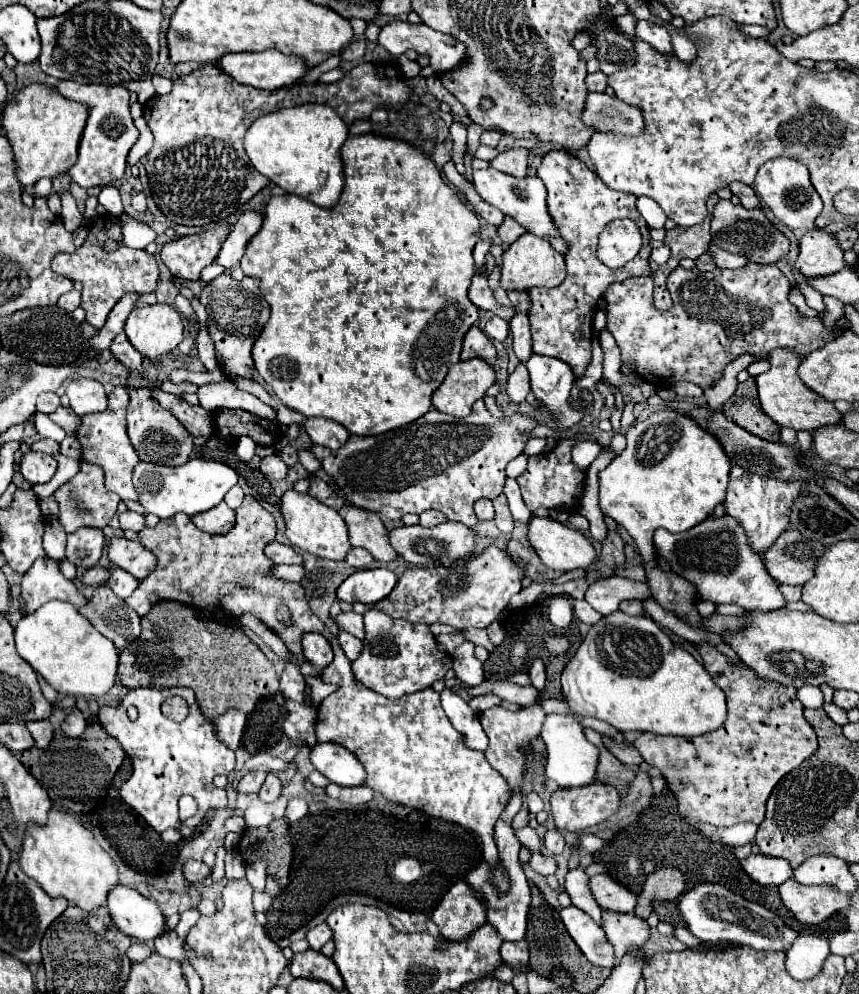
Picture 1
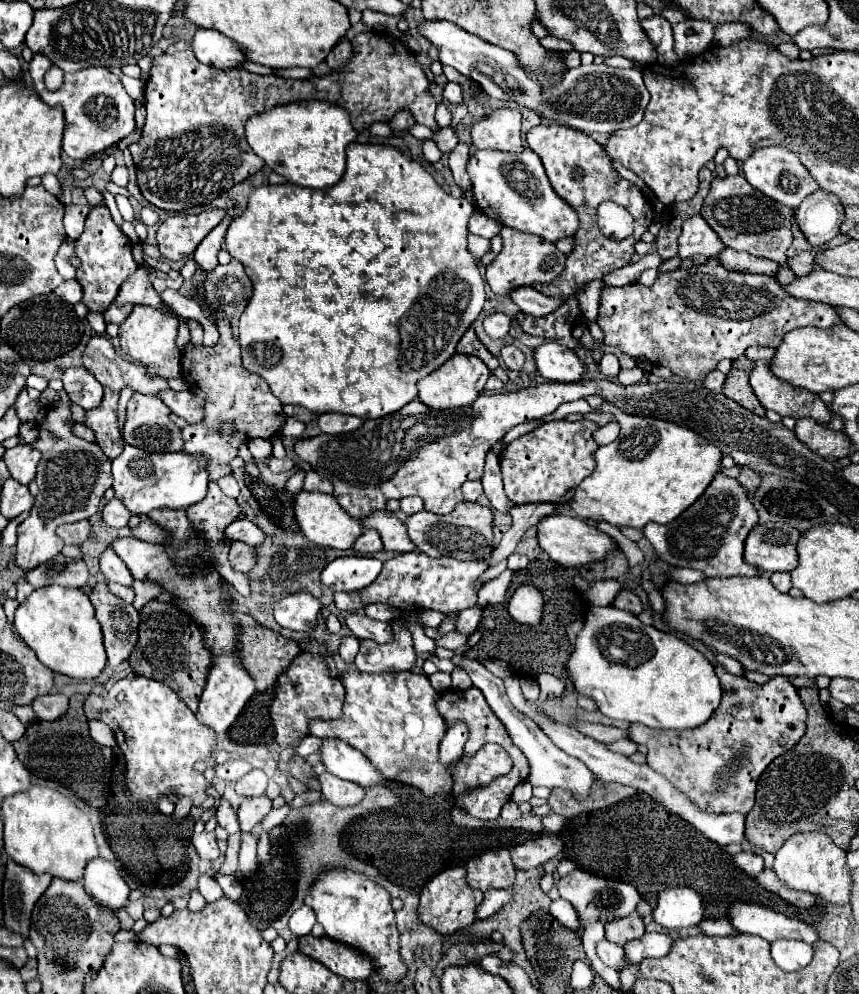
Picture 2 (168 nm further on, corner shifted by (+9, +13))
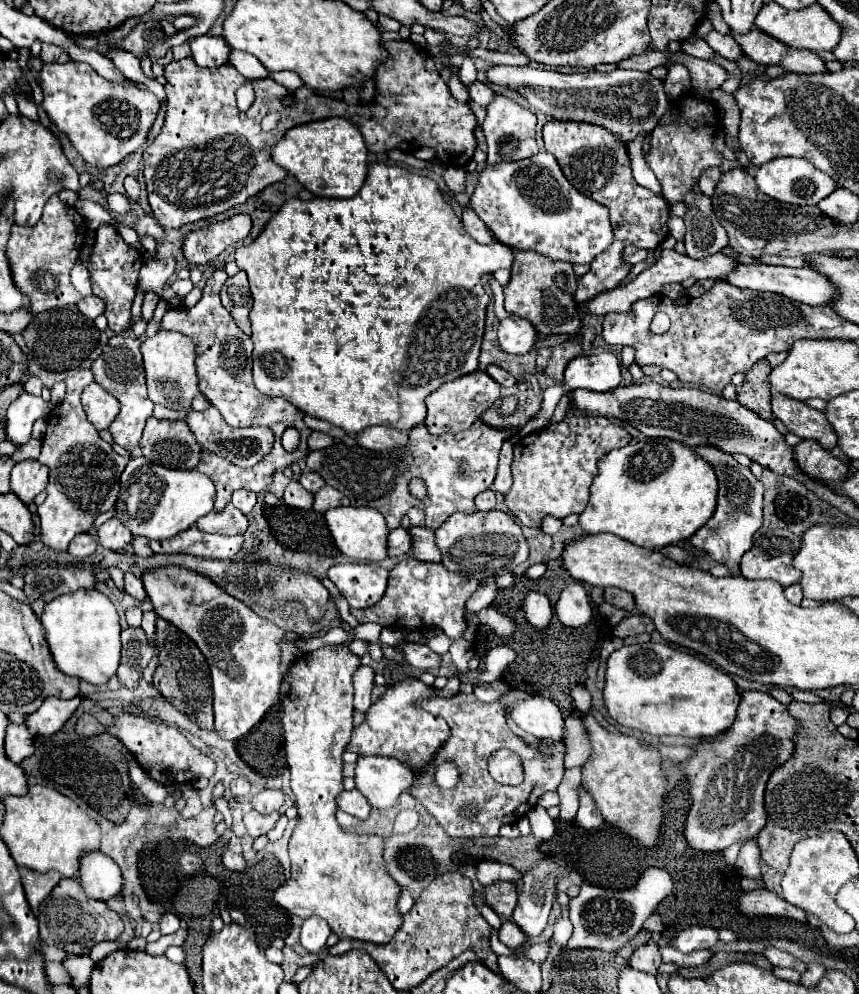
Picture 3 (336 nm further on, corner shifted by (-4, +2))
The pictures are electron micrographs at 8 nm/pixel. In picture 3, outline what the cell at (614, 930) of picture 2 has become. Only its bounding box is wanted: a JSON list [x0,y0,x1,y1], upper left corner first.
[630,941,662,975]

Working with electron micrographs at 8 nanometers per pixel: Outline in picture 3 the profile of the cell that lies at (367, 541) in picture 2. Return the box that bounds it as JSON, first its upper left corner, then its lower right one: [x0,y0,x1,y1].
[388,527,412,557]

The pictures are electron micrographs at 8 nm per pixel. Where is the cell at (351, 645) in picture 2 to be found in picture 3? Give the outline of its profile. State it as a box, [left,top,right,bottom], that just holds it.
[354,665,374,713]

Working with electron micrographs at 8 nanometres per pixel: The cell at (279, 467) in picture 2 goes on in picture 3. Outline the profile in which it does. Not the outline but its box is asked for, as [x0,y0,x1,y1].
[298,471,324,493]

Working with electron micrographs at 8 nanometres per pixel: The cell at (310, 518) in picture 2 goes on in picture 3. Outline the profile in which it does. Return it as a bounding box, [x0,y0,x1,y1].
[326,507,388,563]

